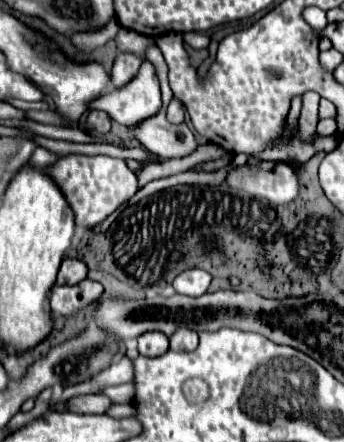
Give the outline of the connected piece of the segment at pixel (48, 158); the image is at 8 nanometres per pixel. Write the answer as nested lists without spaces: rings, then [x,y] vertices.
[[[38,147],[38,149],[30,155],[30,159],[26,161],[26,165],[30,165],[30,167],[40,167],[40,169],[42,169],[42,167],[52,165],[56,159],[58,159],[58,155],[50,153],[50,151],[42,149],[42,147]]]

